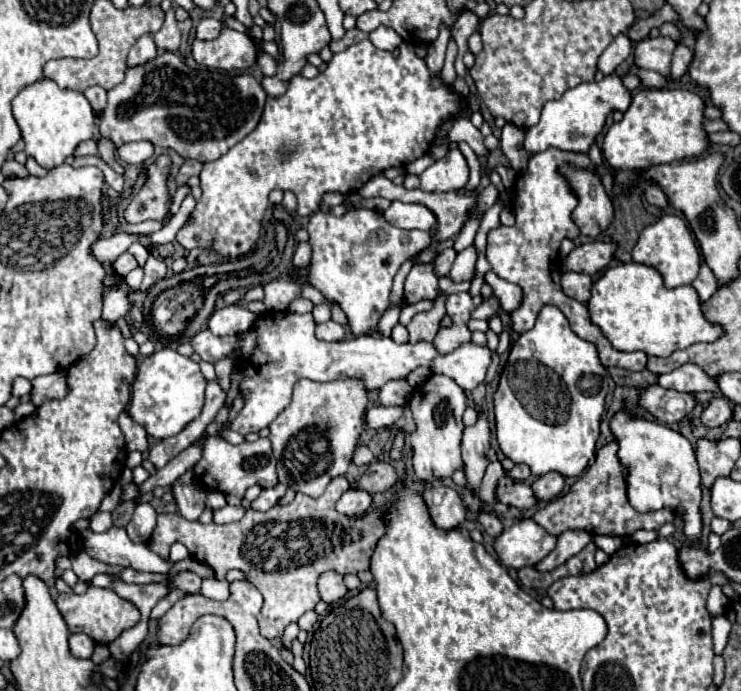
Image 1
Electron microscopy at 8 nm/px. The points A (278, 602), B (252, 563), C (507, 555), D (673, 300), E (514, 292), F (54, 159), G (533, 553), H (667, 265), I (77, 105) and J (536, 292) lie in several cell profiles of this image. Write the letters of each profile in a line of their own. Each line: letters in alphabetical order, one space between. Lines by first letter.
A B
C G
D
E
F I
H
J

